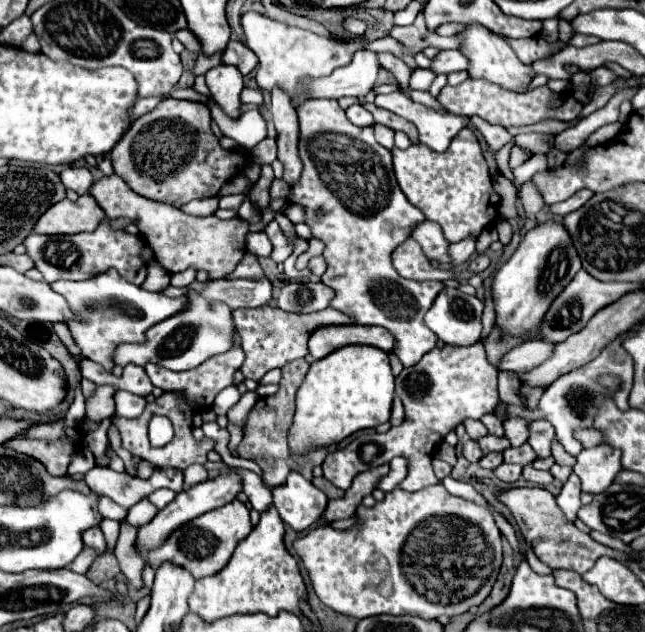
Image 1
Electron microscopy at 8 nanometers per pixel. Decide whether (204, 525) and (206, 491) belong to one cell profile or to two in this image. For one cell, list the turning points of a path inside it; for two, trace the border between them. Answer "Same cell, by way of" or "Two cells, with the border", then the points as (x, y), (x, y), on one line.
Two cells, with the border (156, 551), (183, 524), (187, 524), (188, 521), (198, 518), (201, 514), (205, 514), (205, 512), (220, 508), (236, 498)

